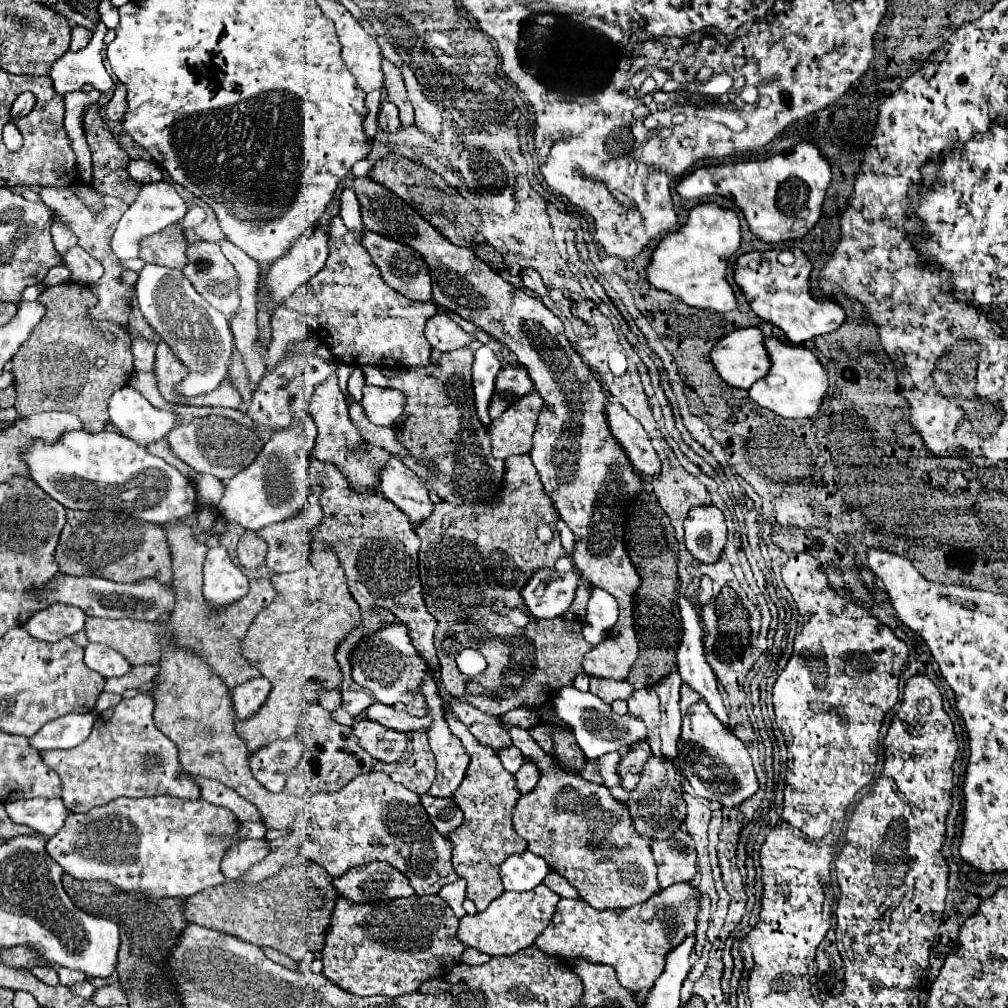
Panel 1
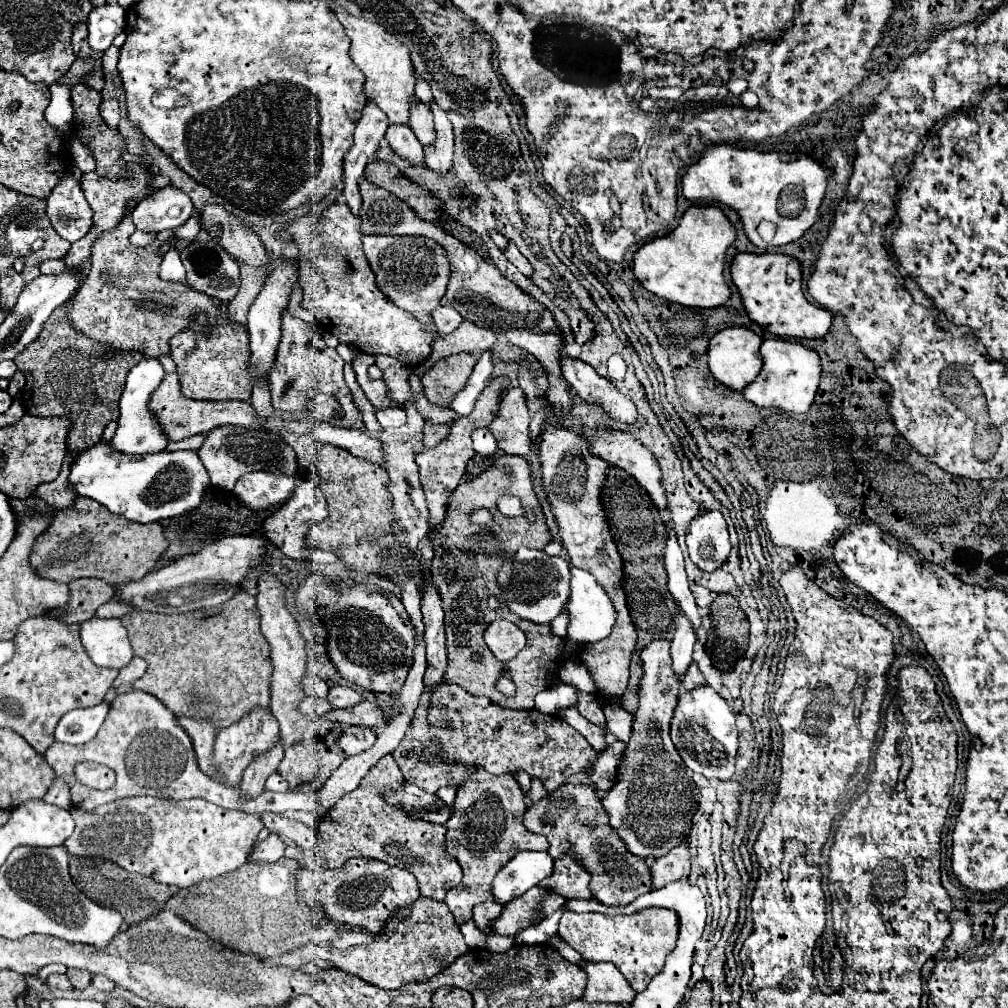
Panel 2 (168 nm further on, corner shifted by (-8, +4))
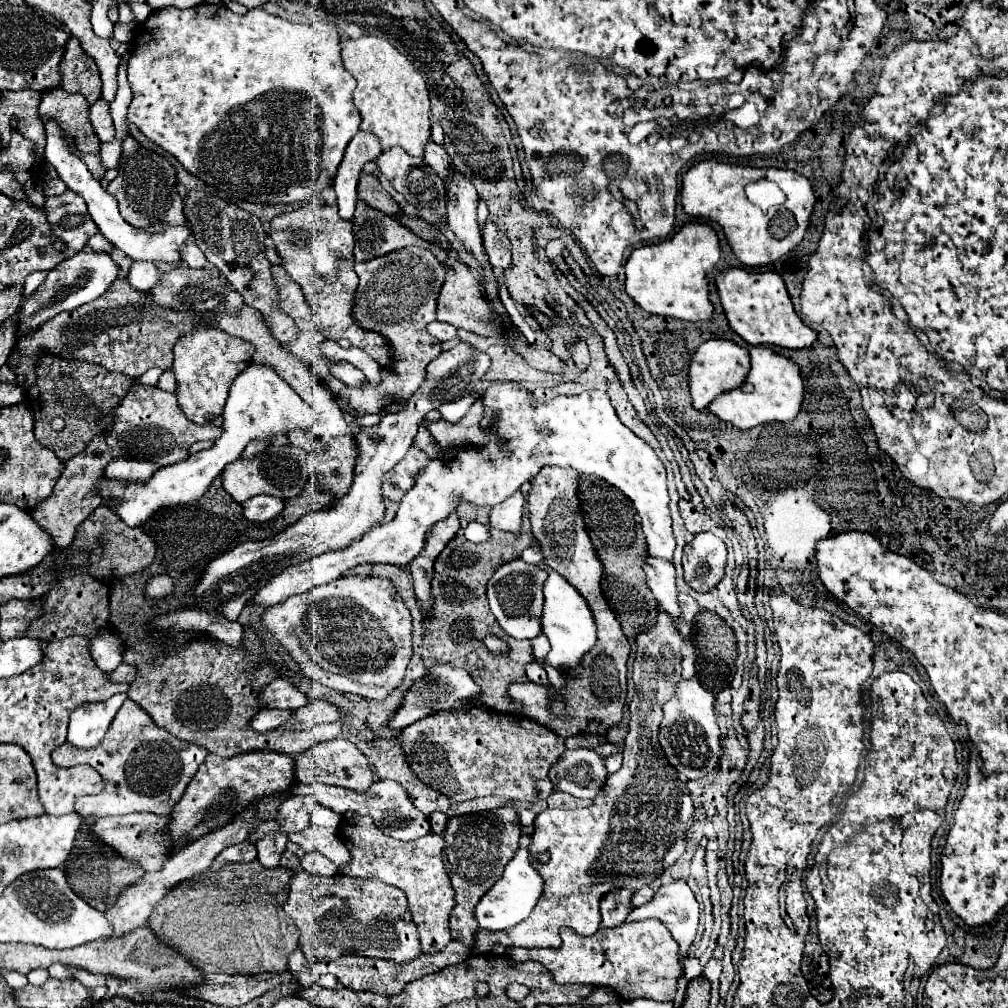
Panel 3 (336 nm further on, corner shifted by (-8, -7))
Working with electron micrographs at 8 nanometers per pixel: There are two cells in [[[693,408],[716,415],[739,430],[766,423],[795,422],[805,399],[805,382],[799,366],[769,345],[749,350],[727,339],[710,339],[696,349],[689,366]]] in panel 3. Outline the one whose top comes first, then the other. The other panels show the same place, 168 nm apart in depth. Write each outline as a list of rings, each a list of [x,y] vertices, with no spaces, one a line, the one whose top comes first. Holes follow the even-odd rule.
[[[710,339],[696,349],[689,366],[689,390],[693,408],[707,411],[718,396],[740,388],[750,373],[749,350],[727,339]]]
[[[769,345],[751,347],[750,373],[740,388],[718,396],[710,404],[709,412],[719,421],[739,430],[755,428],[766,423],[795,422],[805,399],[805,382],[799,366]]]

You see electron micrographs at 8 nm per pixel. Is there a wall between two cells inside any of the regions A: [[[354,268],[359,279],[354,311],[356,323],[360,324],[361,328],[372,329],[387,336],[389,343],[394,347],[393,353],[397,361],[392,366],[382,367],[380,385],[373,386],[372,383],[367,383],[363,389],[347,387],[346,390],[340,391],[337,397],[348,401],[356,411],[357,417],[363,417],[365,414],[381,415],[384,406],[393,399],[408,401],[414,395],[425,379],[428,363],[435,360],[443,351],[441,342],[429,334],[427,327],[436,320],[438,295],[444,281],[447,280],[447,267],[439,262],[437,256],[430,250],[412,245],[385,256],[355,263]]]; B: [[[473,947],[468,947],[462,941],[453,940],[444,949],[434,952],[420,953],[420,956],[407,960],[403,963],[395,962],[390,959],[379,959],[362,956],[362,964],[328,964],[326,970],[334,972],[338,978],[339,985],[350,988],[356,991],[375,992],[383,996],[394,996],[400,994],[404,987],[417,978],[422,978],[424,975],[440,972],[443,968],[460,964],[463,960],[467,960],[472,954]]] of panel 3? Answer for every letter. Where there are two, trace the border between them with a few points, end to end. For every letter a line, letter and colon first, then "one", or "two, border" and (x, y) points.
A: one
B: one

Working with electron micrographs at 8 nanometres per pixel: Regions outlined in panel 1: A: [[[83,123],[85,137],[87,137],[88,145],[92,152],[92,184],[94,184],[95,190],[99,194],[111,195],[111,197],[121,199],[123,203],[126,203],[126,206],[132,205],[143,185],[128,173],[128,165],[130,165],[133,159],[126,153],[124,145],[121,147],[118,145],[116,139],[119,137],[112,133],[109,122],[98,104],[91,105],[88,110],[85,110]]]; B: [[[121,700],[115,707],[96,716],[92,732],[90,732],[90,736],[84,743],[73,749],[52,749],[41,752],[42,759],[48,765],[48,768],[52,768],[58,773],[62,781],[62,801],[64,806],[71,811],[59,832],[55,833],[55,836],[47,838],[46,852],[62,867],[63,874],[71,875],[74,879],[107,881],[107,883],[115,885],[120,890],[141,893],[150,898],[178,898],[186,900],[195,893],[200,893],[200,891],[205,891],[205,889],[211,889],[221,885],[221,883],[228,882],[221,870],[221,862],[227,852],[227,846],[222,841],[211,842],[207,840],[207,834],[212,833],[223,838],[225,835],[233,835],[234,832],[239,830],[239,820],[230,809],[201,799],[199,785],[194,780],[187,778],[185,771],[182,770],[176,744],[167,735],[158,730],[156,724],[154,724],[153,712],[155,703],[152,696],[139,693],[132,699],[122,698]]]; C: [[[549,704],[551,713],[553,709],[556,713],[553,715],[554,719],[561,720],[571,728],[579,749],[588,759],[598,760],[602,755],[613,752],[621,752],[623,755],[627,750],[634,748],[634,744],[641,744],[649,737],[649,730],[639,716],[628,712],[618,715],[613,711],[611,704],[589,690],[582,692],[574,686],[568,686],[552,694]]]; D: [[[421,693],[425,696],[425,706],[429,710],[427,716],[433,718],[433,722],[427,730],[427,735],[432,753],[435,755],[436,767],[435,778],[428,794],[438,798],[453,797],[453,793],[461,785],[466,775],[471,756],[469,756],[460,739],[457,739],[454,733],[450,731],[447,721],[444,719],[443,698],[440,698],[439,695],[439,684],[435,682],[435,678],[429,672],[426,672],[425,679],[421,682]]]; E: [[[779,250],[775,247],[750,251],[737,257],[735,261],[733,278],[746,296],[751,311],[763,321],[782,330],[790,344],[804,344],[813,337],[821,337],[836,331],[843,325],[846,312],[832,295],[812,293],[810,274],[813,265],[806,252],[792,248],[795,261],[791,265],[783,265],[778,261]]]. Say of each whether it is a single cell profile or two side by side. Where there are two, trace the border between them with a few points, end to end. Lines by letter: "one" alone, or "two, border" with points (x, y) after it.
A: one
B: two, border (200, 798), (182, 798), (168, 794), (143, 797), (118, 796), (86, 812), (71, 812)
C: one
D: one
E: one

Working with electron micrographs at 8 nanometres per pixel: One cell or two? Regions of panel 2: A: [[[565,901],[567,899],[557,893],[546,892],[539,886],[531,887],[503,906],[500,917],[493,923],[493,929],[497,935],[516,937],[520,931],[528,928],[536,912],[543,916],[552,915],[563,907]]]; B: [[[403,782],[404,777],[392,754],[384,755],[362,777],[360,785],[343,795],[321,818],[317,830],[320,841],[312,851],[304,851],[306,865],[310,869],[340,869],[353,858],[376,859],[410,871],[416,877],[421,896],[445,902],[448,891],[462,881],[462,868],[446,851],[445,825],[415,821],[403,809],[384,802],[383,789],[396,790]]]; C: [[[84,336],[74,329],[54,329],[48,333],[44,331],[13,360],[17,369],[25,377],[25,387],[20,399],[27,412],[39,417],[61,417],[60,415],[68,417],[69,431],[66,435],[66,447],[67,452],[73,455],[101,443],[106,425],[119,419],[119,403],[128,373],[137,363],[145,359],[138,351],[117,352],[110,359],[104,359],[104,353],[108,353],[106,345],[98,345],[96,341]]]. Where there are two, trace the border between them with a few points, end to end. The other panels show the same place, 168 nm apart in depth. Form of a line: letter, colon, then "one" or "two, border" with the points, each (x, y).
A: one
B: one
C: one

